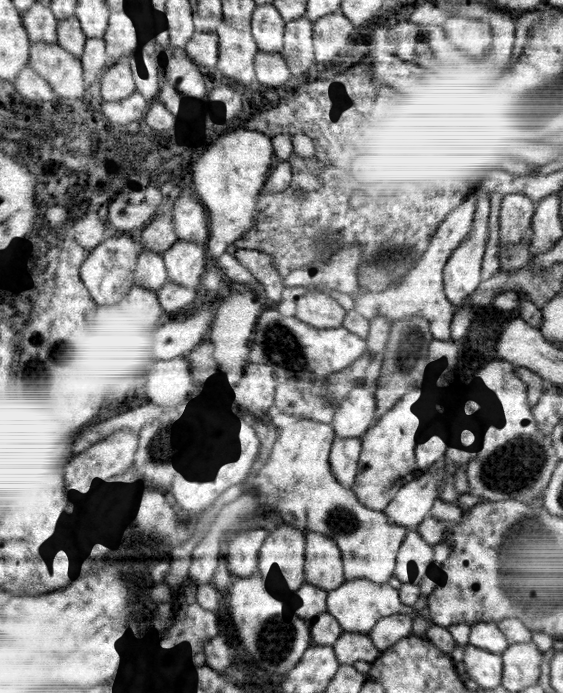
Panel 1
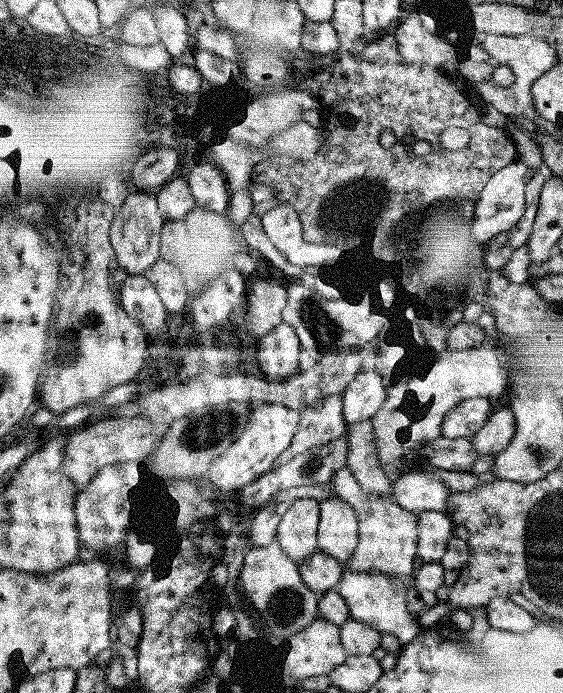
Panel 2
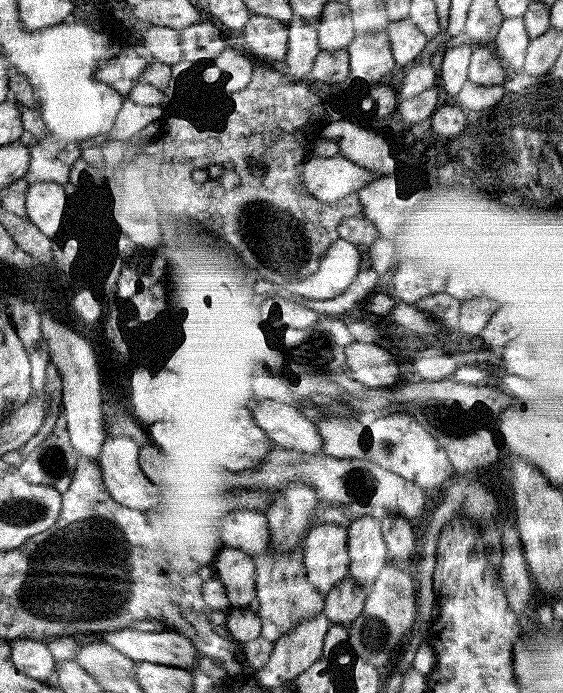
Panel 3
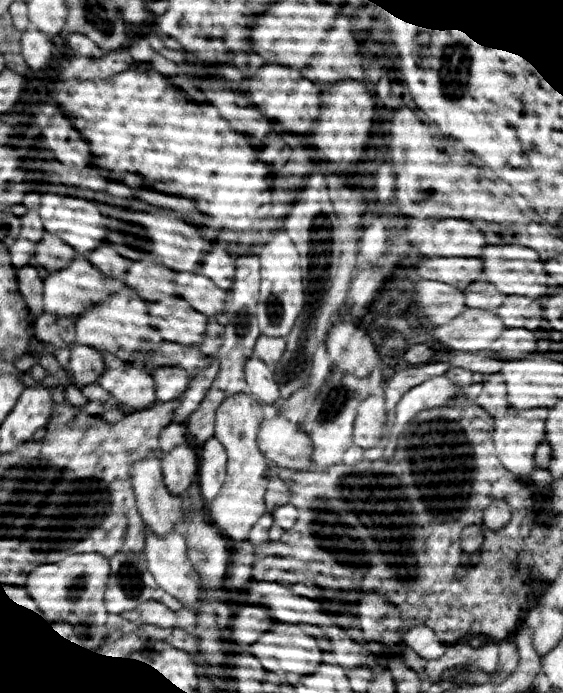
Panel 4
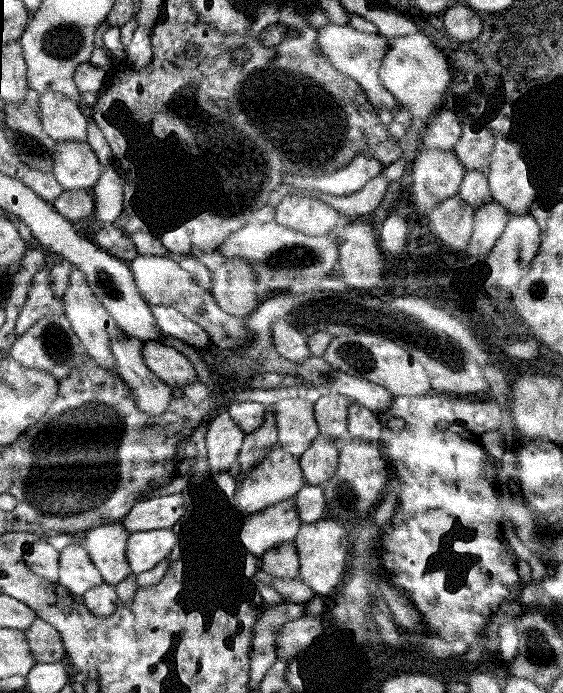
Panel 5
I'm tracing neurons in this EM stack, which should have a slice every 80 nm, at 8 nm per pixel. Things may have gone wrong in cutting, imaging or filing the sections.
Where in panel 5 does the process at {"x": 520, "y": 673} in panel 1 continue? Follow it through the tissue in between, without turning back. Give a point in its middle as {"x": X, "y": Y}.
{"x": 107, "y": 545}

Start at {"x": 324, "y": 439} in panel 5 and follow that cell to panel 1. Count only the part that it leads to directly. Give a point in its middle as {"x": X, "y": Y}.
{"x": 308, "y": 601}

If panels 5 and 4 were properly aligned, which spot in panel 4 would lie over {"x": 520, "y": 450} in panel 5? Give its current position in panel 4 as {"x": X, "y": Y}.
{"x": 293, "y": 118}

